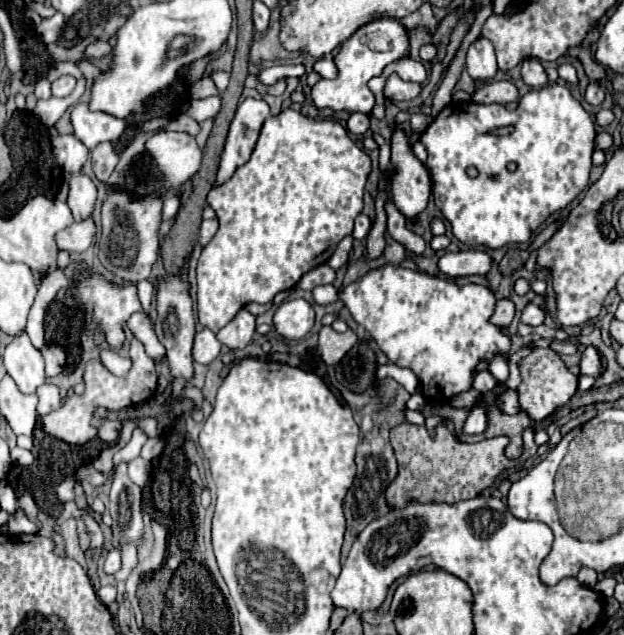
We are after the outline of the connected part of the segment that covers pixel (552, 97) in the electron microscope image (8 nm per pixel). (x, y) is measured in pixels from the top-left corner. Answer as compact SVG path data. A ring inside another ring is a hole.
M553 83L553 85L545 85L537 91L529 91L527 95L523 95L519 99L519 105L517 109L507 109L505 105L499 105L499 103L491 103L491 105L479 105L479 103L473 103L473 101L467 101L467 103L451 103L447 105L437 117L435 121L425 129L425 133L421 135L421 141L425 143L427 147L427 167L431 169L431 175L433 175L433 197L435 197L435 205L439 207L439 211L443 213L443 217L451 223L451 231L453 235L465 243L465 245L471 245L471 247L489 247L489 249L499 249L507 243L527 243L533 233L547 221L551 221L553 217L557 217L563 209L567 209L567 205L587 187L589 183L589 171L591 171L591 155L593 155L593 149L595 149L595 123L593 123L593 117L581 107L581 103L577 99L573 99L573 95L569 93L569 87L563 85L563 83ZM507 125L513 125L513 131L511 133L505 133L505 135L495 135L493 131L499 129L499 127L507 127ZM515 161L517 163L517 171L509 171L507 169L507 163ZM467 167L475 167L479 171L479 175L473 179L465 173Z

